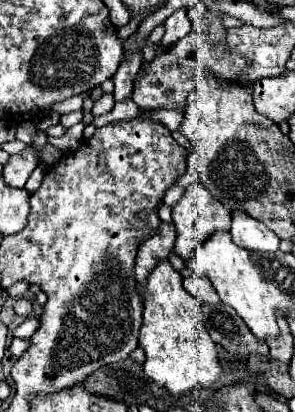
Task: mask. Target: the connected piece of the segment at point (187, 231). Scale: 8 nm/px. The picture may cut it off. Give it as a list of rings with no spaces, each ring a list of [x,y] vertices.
[[[193,184],[183,198],[173,206],[173,224],[177,228],[177,242],[173,252],[181,258],[181,260],[191,260],[191,254],[195,254],[195,250],[199,248],[201,242],[205,242],[207,238],[211,238],[211,234],[219,232],[219,230],[229,230],[231,226],[231,212],[227,208],[223,208],[205,188],[203,184]]]

